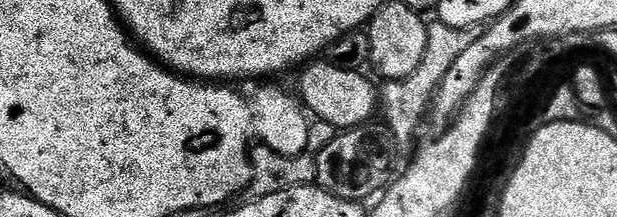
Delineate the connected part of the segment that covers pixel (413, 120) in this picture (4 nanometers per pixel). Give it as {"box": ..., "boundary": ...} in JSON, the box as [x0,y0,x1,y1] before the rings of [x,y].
{"box":[379,22,481,145],"boundary":[[[440,22],[430,23],[427,50],[423,50],[423,62],[419,62],[419,67],[412,74],[407,74],[407,78],[387,80],[380,85],[379,116],[398,145],[412,142],[413,135],[416,134],[417,127],[421,124],[421,119],[424,116],[426,119],[430,111],[433,98],[441,88],[443,78],[447,78],[447,70],[455,66],[455,61],[466,52],[467,46],[471,46],[471,42],[478,40],[481,34],[480,27],[456,28]]]}

